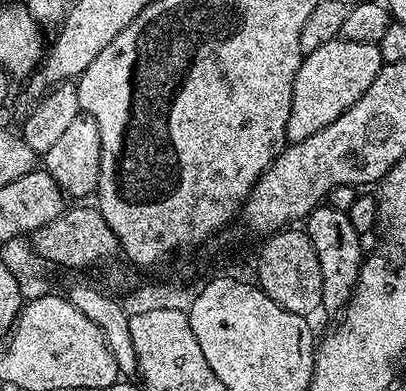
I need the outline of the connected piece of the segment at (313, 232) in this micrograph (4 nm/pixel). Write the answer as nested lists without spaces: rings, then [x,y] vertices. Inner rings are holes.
[[[318,206],[305,217],[303,231],[311,238],[311,246],[315,246],[315,254],[319,254],[319,271],[323,273],[323,298],[321,308],[337,314],[344,309],[351,298],[353,287],[361,273],[362,233],[357,232],[351,224],[347,212],[340,212],[328,206]]]

